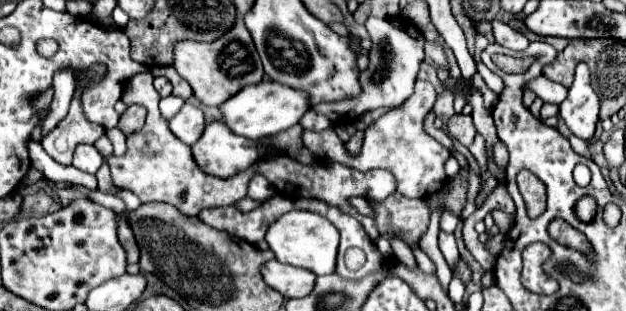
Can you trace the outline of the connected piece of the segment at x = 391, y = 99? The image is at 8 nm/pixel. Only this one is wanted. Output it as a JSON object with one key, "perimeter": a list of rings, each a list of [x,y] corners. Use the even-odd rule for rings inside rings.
{"perimeter":[[[369,17],[367,19],[367,29],[371,35],[371,51],[369,51],[369,67],[361,71],[359,83],[361,83],[361,95],[353,99],[341,99],[333,103],[319,103],[317,113],[327,115],[335,125],[351,123],[353,119],[361,117],[367,111],[387,107],[387,109],[397,109],[413,95],[413,85],[417,79],[419,63],[423,61],[423,45],[425,37],[423,33],[407,19],[377,19]]]}

